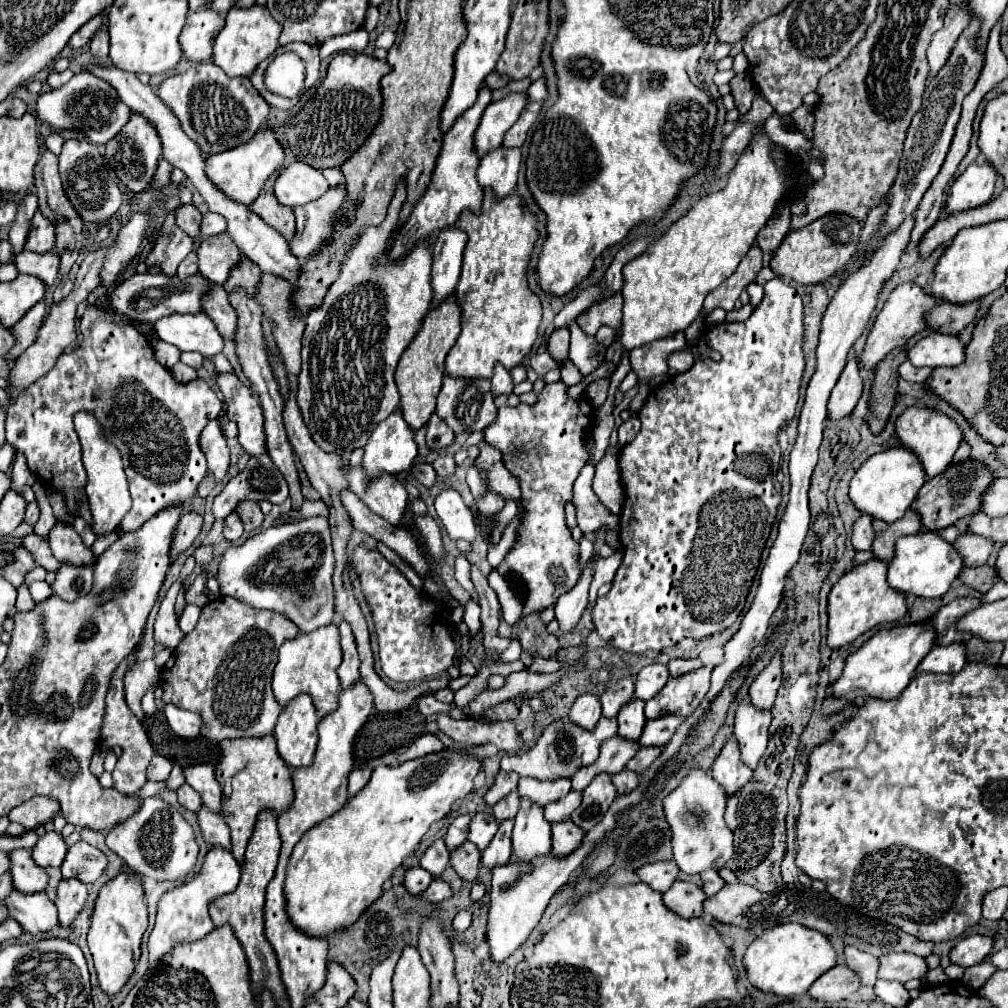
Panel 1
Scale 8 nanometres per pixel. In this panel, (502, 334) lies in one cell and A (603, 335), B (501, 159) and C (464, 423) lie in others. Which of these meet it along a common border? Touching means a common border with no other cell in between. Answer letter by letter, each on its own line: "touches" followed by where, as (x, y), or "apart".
A: apart
B: touches (493, 194)
C: touches (466, 377)

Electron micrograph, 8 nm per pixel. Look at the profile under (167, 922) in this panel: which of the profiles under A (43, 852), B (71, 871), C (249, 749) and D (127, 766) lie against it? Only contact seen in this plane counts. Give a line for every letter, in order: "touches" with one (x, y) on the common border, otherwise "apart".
A: apart
B: apart
C: touches (235, 856)
D: apart

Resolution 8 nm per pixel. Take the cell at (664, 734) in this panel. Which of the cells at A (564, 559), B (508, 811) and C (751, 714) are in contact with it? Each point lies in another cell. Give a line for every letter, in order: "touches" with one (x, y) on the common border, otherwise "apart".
A: apart
B: apart
C: apart

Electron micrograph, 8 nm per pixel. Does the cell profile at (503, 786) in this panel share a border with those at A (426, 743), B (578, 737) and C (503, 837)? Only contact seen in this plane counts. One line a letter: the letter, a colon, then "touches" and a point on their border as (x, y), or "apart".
A: apart
B: touches (511, 771)
C: apart

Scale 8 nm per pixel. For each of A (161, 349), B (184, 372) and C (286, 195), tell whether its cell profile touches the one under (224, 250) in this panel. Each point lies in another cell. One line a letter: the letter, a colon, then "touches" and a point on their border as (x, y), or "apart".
A: apart
B: apart
C: apart

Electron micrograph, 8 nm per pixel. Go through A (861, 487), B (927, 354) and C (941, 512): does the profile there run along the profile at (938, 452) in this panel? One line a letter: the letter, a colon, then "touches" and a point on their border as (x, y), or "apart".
A: touches (917, 457)
B: apart
C: touches (940, 473)

